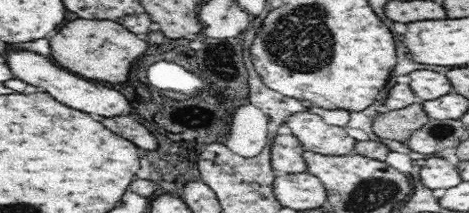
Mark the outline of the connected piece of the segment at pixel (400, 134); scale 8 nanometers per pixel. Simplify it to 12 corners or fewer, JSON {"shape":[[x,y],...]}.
{"shape":[[421,103],[378,113],[372,130],[406,142],[429,120]]}

